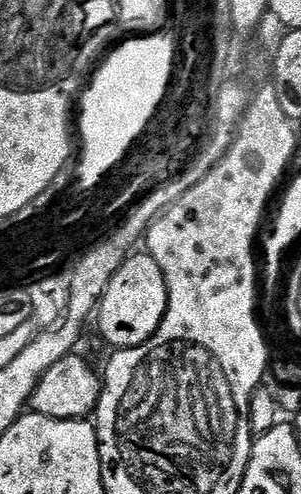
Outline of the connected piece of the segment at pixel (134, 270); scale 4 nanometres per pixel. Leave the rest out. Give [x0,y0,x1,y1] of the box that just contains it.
[95,253,167,348]

